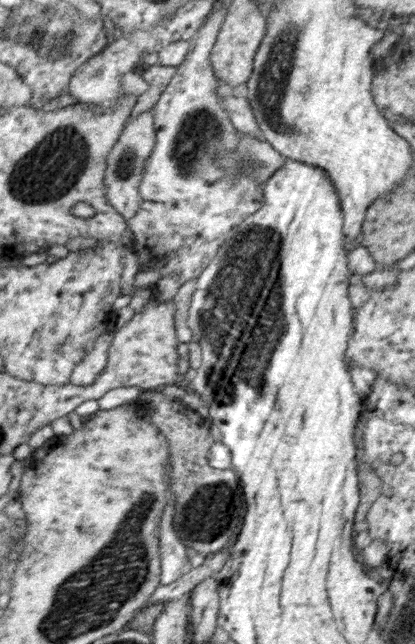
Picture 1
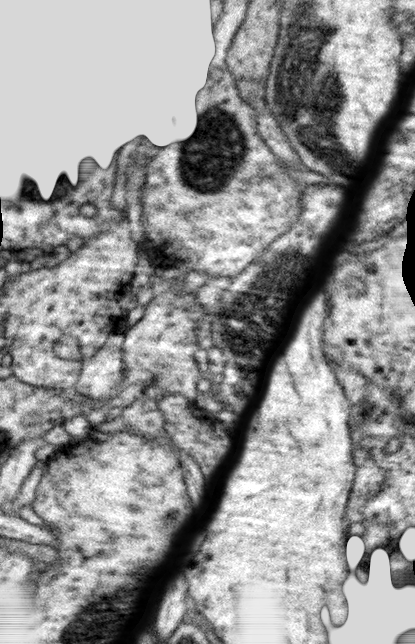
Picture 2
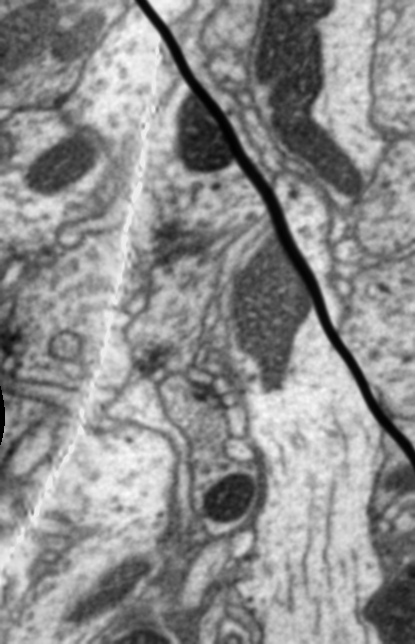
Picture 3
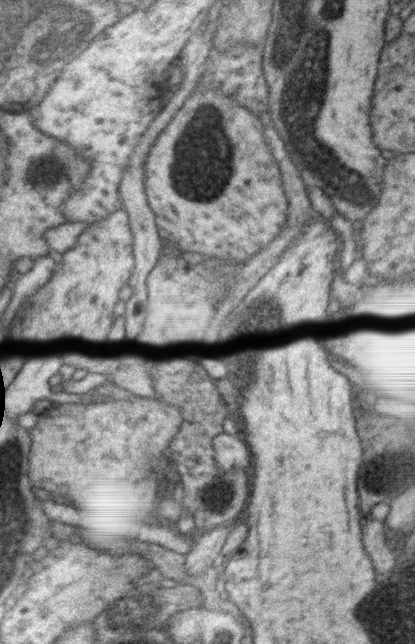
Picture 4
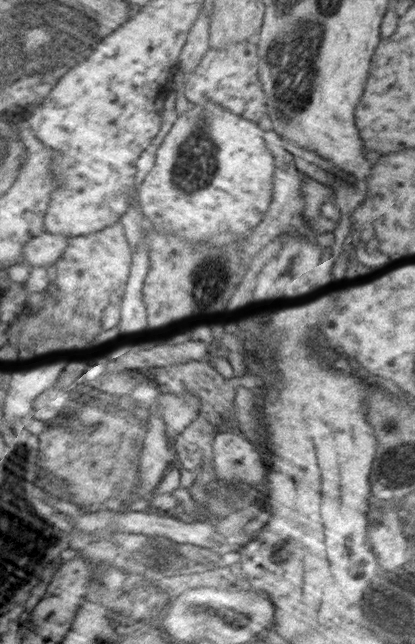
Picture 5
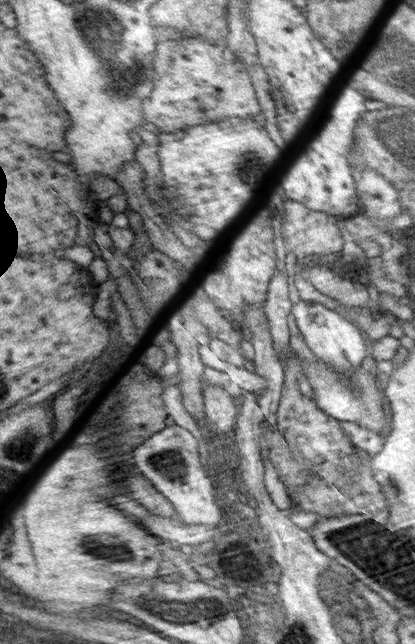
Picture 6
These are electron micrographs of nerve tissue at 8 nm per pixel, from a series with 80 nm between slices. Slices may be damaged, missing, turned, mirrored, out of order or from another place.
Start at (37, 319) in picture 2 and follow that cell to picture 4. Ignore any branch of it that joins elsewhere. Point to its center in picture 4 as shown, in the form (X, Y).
(80, 303)

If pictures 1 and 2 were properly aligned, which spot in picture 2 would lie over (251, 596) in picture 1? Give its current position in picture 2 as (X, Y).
(221, 578)

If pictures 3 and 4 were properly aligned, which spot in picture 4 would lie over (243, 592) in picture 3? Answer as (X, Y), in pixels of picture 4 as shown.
(228, 594)

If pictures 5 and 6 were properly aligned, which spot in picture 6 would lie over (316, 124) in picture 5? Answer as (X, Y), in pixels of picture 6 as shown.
(103, 126)

